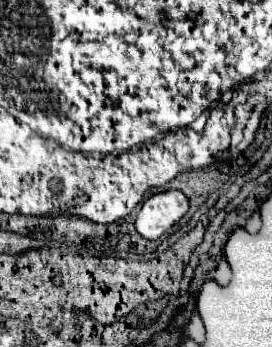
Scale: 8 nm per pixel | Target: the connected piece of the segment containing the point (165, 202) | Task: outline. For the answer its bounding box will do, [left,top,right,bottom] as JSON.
[135,190,189,240]

